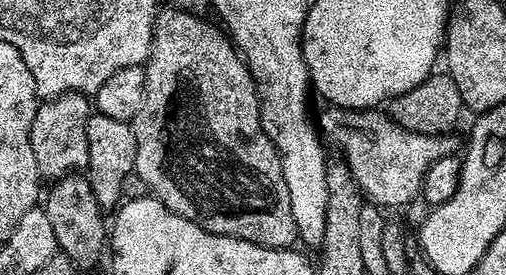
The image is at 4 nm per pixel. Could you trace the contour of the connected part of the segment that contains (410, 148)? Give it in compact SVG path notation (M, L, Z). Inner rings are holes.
M324 108L321 129L343 147L345 160L360 190L374 204L407 205L423 192L423 180L437 159L456 152L454 136L414 133L402 129L386 112L373 109ZM383 112L383 113L379 113ZM371 196L371 197L370 197Z

